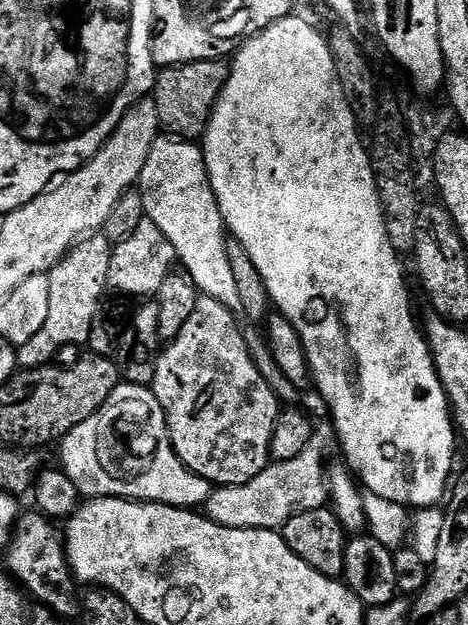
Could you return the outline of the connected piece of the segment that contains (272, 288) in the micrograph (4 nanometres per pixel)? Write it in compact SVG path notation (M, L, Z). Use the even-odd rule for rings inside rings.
M290 16L271 24L254 38L248 39L236 51L232 59L234 62L231 62L229 79L225 81L225 86L217 97L213 115L209 117L209 126L203 135L205 167L228 233L237 238L239 244L243 244L247 256L255 260L259 276L263 276L267 284L270 303L279 313L287 316L287 320L291 320L295 332L299 332L303 340L303 348L307 352L309 361L311 382L315 390L317 386L330 416L333 417L331 425L336 441L338 443L341 441L341 450L345 453L344 465L349 467L353 477L368 493L383 496L383 500L391 500L406 508L436 507L439 503L437 501L441 497L441 501L446 497L451 486L449 398L446 397L443 384L437 375L433 354L429 350L429 343L425 340L422 327L413 319L413 310L409 307L409 290L405 287L405 270L401 267L402 259L387 236L387 224L375 184L373 160L366 143L365 146L361 143L362 131L359 129L359 123L343 96L343 88L335 72L335 60L331 56L328 37L324 33L320 34L307 19L297 17Z

